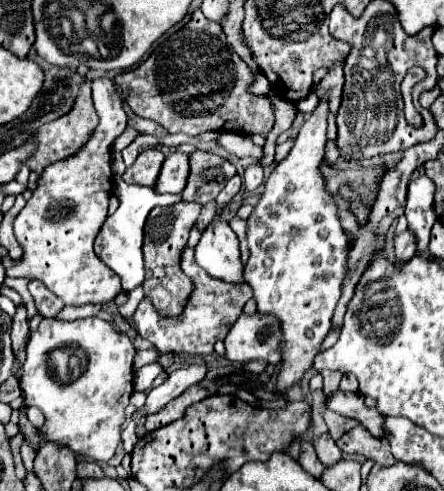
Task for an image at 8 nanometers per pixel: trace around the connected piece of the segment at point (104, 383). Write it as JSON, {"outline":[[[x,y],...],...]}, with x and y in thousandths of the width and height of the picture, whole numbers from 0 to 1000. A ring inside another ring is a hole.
{"outline":[[[97,648],[88,656],[83,672],[70,676],[70,692],[61,701],[61,729],[52,737],[52,762],[43,770],[43,782],[47,782],[47,798],[56,802],[61,827],[79,827],[101,843],[101,868],[92,872],[92,880],[106,888],[106,896],[146,904],[169,925],[182,925],[191,933],[205,933],[218,941],[241,941],[259,925],[264,904],[273,896],[273,864],[282,859],[277,835],[291,823],[291,819],[282,819],[282,811],[300,798],[300,790],[295,790],[300,725],[304,725],[304,705],[291,692],[291,684],[277,676],[259,676],[241,652],[178,648],[178,652],[142,656],[128,648]],[[133,705],[178,705],[200,729],[196,754],[169,778],[160,778],[151,790],[137,786],[128,774],[119,774],[115,758],[106,754],[106,721]]]}

